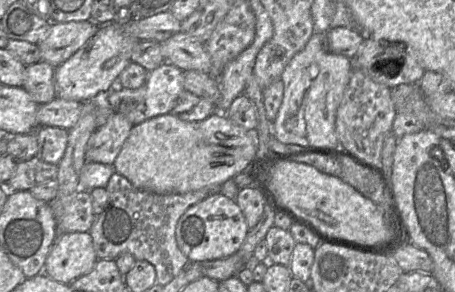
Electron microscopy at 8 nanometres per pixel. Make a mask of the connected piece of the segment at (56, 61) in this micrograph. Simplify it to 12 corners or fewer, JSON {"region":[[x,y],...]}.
{"region":[[91,19],[52,23],[37,44],[58,67],[97,33]]}

